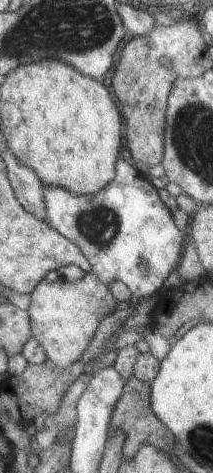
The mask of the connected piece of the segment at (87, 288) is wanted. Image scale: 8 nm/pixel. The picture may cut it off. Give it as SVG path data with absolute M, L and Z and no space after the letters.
M86 272L83 279L72 282L61 277L56 281L43 278L29 295L31 305L27 313L32 337L42 345L48 359L61 367L67 367L83 355L92 342L99 322L117 307L117 301L109 288L91 272Z

